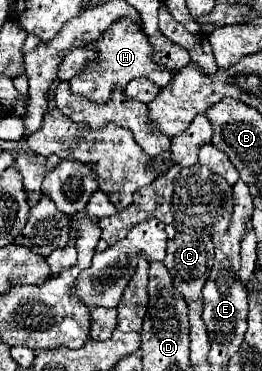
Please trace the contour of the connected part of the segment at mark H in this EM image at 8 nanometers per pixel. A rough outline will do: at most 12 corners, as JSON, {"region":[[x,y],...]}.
{"region":[[113,22],[71,90],[107,102],[139,76],[159,88],[171,72],[151,60],[139,22]]}

